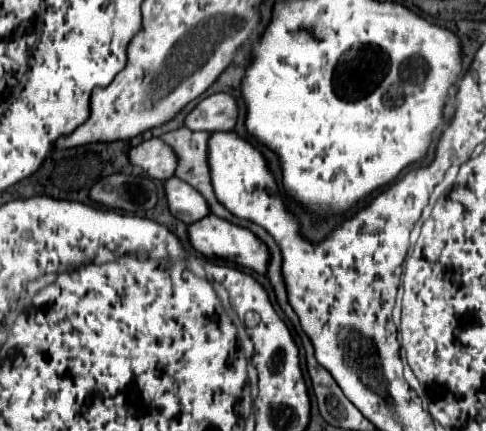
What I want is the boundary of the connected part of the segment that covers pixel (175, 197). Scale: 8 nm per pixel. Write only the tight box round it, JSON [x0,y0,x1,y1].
[165,177,211,225]

